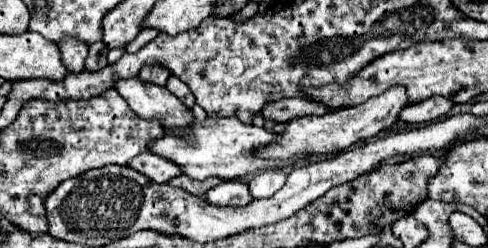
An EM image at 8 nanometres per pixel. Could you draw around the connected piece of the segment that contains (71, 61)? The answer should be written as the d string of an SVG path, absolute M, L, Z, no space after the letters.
M67 37L63 41L59 41L59 49L65 55L65 67L75 73L75 71L83 71L83 61L87 57L87 43L79 41L77 37Z

